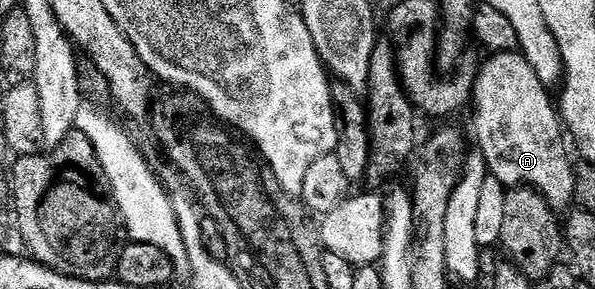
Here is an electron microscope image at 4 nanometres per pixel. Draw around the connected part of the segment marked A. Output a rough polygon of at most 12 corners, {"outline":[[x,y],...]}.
{"outline":[[520,50],[473,82],[473,135],[506,189],[574,206],[550,88]]}

